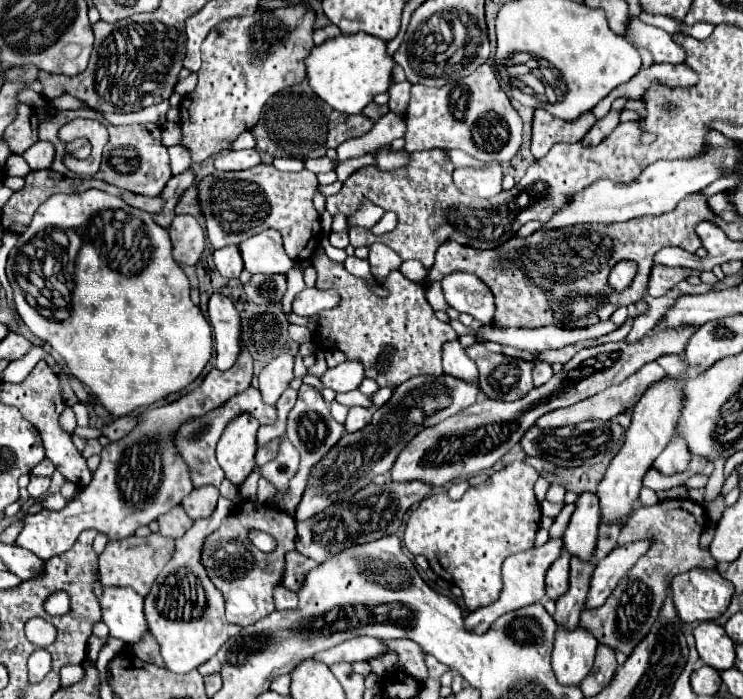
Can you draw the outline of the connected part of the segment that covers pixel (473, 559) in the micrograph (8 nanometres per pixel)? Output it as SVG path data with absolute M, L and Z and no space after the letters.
M515 461L493 473L485 483L471 487L461 499L453 501L445 491L439 491L423 499L409 515L405 547L413 555L423 555L437 575L461 587L469 613L497 601L503 587L503 561L533 547L541 521L539 501L533 493L537 479L539 473L531 465Z

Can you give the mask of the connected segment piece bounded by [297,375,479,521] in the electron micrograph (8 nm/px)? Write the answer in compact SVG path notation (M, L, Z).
M419 375L401 383L389 403L375 411L373 421L365 429L357 433L345 433L341 441L327 453L327 457L315 465L307 481L303 499L297 507L297 521L309 519L325 507L351 497L353 493L369 485L375 475L387 473L393 467L399 451L419 431L459 413L461 409L471 407L477 401L477 393L477 383L465 383L451 375Z

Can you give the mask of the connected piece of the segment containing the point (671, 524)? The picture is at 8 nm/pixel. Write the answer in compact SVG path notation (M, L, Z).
M665 499L653 507L637 507L627 521L627 527L621 529L616 547L629 542L649 539L649 551L631 567L611 597L597 609L585 609L581 613L579 627L587 629L601 645L611 647L613 651L623 651L625 655L647 637L651 625L655 623L659 609L663 607L669 583L675 575L689 569L717 567L717 561L711 557L709 549L699 547L699 537L705 529L705 509L691 499Z

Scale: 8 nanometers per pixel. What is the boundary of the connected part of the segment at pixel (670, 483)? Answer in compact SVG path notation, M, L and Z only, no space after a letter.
M649 469L649 471L645 473L643 485L645 485L645 487L649 487L649 489L653 489L653 491L663 491L663 489L677 487L677 485L679 485L679 483L683 483L685 479L687 479L687 475L685 475L685 473L667 477L667 475L661 475L657 469Z

